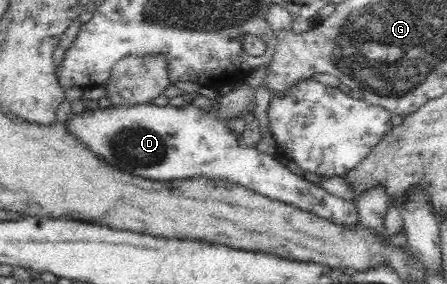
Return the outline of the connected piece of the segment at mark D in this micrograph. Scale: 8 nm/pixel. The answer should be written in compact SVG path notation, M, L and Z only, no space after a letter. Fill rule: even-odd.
M143 102L134 106L117 107L112 105L108 108L99 107L90 111L85 109L79 115L72 113L66 121L66 128L75 139L79 140L79 143L95 153L99 159L131 175L162 182L201 176L211 179L227 178L258 194L287 203L302 211L320 215L323 219L333 221L337 225L355 227L355 223L360 223L353 199L345 201L321 188L319 183L314 184L291 172L287 166L281 163L278 155L262 153L257 148L242 144L241 139L237 139L237 134L227 127L227 123L215 118L211 112L207 113L205 110L195 107L192 102L185 107L173 107L170 103L157 106L151 102Z

